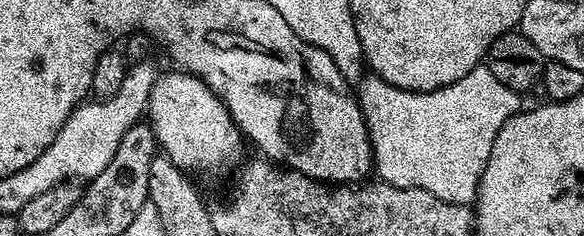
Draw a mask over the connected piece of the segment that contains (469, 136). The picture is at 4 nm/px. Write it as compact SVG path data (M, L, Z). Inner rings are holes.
M486 66L469 70L465 78L428 92L401 90L380 79L376 79L374 83L375 96L358 97L359 109L363 112L371 139L374 175L382 183L392 184L395 188L429 190L429 194L445 202L470 205L479 195L481 174L487 168L489 154L501 126L505 126L507 119L520 111L520 93L497 82L497 78L493 78L493 70Z

